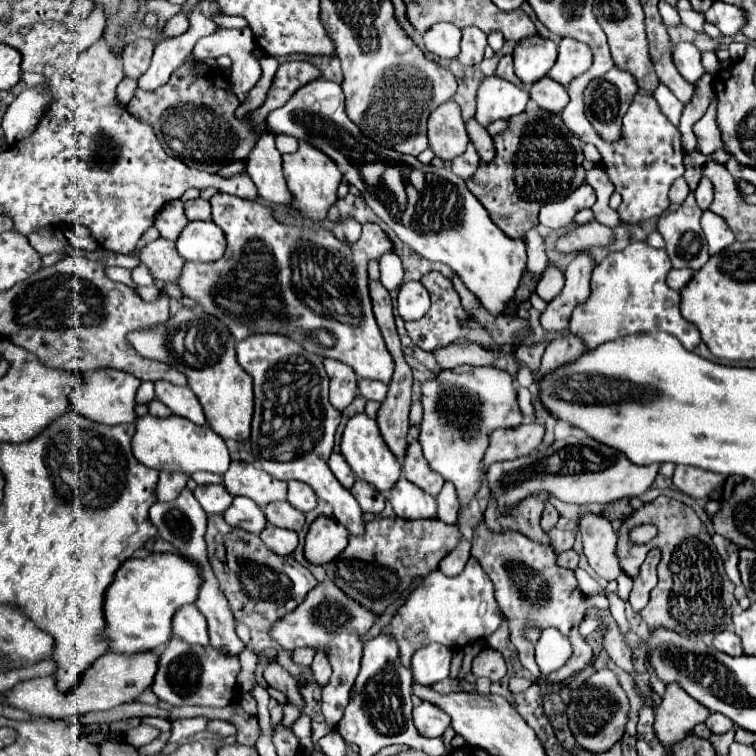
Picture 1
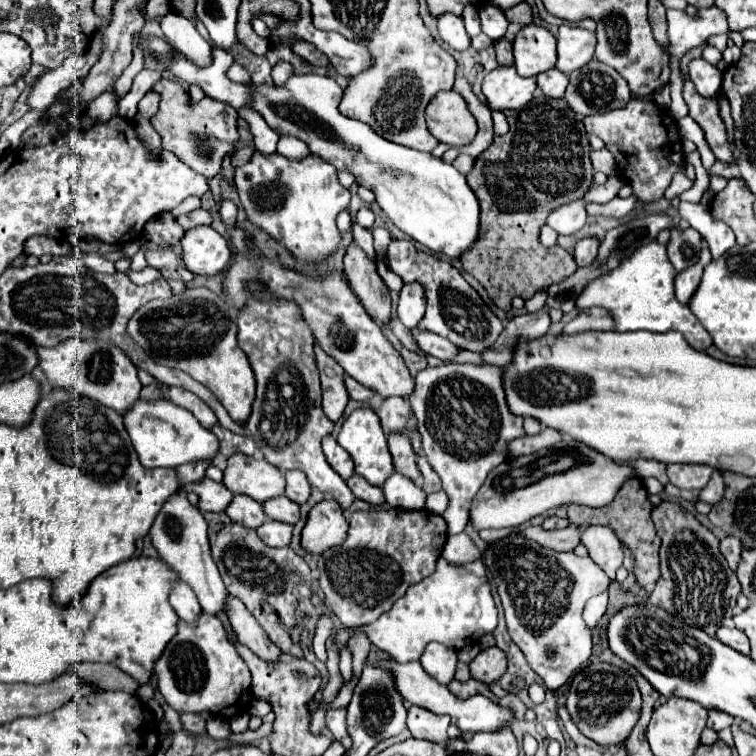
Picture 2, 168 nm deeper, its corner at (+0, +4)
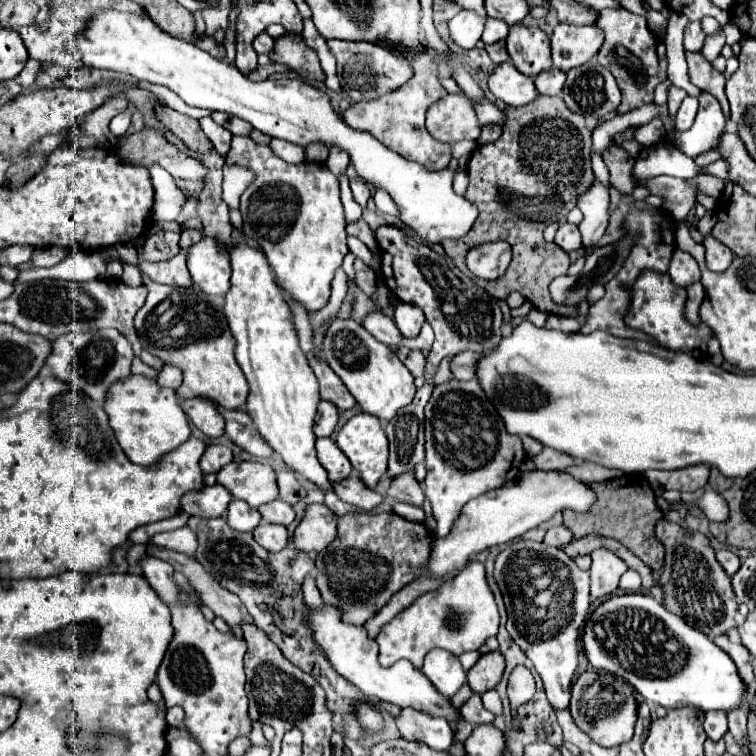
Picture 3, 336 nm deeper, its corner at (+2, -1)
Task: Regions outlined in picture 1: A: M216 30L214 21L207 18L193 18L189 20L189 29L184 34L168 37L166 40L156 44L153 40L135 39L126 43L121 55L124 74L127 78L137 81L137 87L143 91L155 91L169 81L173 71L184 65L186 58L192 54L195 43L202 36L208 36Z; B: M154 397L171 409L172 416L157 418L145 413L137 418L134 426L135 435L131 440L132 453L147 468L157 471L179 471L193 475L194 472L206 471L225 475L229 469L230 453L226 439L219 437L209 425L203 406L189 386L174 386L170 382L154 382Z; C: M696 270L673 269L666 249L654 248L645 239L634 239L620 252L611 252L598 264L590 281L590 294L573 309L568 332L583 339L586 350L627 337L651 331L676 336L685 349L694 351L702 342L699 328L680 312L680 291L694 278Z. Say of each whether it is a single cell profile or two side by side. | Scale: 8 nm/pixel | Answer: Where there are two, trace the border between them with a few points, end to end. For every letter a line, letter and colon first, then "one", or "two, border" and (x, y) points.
A: two, border (157, 44), (152, 51), (148, 67), (138, 79)
B: two, border (172, 415), (180, 415), (198, 425), (205, 425)
C: two, border (672, 268), (666, 275), (665, 282), (679, 292)

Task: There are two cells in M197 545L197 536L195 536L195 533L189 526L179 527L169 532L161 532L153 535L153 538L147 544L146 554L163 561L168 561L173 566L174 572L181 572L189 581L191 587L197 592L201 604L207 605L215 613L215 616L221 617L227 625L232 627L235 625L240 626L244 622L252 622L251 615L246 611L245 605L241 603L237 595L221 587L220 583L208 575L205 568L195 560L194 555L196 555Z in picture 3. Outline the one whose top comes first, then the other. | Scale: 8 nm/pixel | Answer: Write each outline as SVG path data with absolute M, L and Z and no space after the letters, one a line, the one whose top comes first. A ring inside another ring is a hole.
M189 526L179 527L169 532L156 533L150 542L154 546L177 551L178 554L190 555L190 558L194 558L196 555L198 545L197 536Z
M147 544L147 552L152 557L168 561L174 572L181 572L200 597L201 604L207 605L216 617L221 617L229 626L240 626L244 622L252 622L252 617L246 611L245 605L237 595L221 587L205 568L190 555L178 554L177 551L166 550L164 547Z

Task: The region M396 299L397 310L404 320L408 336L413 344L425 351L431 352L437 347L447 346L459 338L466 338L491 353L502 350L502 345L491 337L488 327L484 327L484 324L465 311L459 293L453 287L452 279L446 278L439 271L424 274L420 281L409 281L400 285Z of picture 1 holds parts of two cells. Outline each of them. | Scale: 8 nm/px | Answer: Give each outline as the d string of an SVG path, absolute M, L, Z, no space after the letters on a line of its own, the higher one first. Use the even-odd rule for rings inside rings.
M432 271L424 274L420 281L421 285L429 293L430 308L423 318L404 323L405 329L413 344L425 351L431 352L432 350L436 350L437 347L452 344L459 338L466 338L469 342L479 345L491 353L498 353L502 350L502 345L499 345L491 337L488 327L484 327L484 324L479 323L473 315L465 311L459 293L453 287L452 279L446 278L439 271Z
M409 281L397 289L397 310L406 322L419 320L430 308L430 297L421 281Z

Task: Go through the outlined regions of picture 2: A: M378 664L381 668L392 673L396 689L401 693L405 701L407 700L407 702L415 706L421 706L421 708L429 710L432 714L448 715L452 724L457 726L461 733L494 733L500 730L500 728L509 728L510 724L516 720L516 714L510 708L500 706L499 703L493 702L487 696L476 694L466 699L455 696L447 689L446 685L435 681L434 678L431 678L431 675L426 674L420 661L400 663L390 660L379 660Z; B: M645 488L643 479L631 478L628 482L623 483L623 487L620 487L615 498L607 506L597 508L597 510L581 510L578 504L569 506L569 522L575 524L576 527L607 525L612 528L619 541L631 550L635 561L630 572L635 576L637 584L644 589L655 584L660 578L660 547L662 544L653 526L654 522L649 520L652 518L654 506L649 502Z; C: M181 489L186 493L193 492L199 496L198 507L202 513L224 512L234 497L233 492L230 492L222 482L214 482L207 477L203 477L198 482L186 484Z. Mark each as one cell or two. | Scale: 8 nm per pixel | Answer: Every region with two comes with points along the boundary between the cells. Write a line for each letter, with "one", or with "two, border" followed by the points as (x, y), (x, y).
A: one
B: one
C: one

